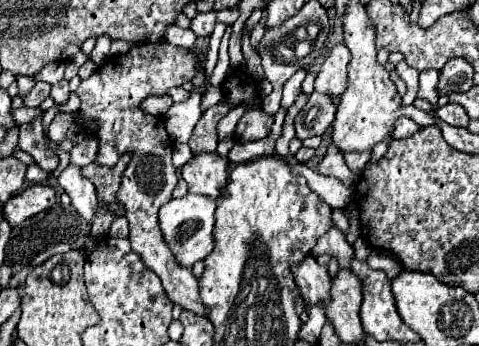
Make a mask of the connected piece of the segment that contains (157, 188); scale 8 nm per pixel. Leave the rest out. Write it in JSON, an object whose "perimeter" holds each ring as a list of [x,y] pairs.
{"perimeter":[[[145,43],[143,47],[129,51],[127,55],[113,57],[105,61],[95,73],[81,81],[77,95],[81,99],[79,113],[85,119],[85,125],[97,123],[95,137],[99,141],[99,151],[95,161],[105,167],[115,167],[117,159],[123,153],[131,153],[131,163],[123,171],[121,187],[117,191],[119,205],[125,211],[129,221],[129,241],[131,249],[141,257],[141,261],[151,269],[163,283],[165,293],[177,305],[197,315],[205,315],[203,303],[199,299],[199,283],[193,277],[191,269],[181,267],[167,243],[161,237],[157,211],[163,203],[171,199],[171,191],[177,185],[177,169],[171,163],[173,147],[169,133],[165,131],[165,123],[161,117],[153,117],[143,113],[141,103],[151,95],[167,95],[171,87],[181,85],[185,79],[193,79],[195,75],[197,55],[191,49],[175,47],[169,43]]]}

